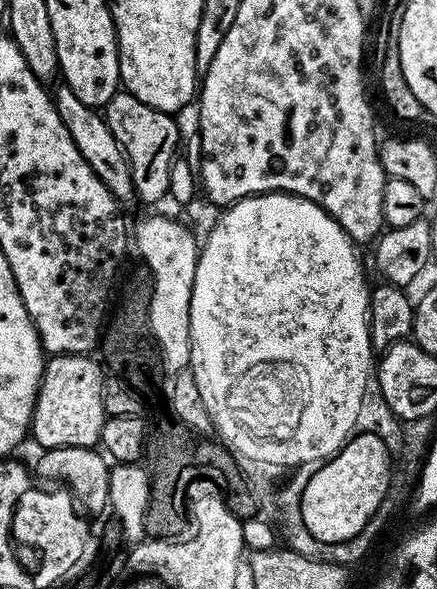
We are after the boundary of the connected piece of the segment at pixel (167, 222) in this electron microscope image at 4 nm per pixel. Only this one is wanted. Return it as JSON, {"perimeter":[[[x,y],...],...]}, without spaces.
{"perimeter":[[[150,216],[134,226],[134,244],[152,274],[151,302],[148,305],[152,334],[164,356],[165,371],[175,374],[189,367],[190,300],[199,249],[191,229],[164,216]]]}

